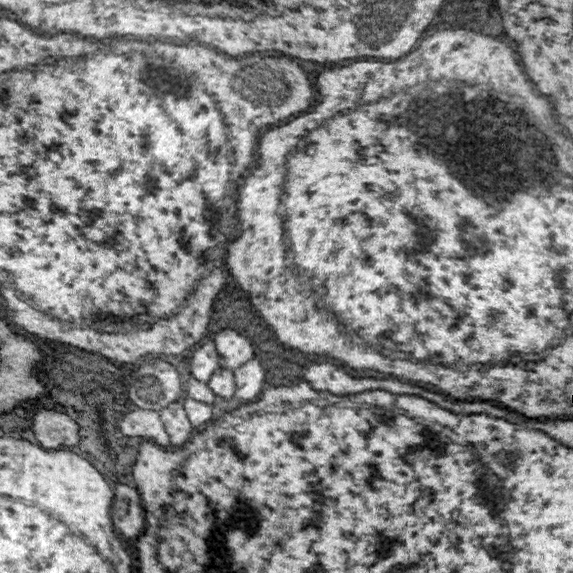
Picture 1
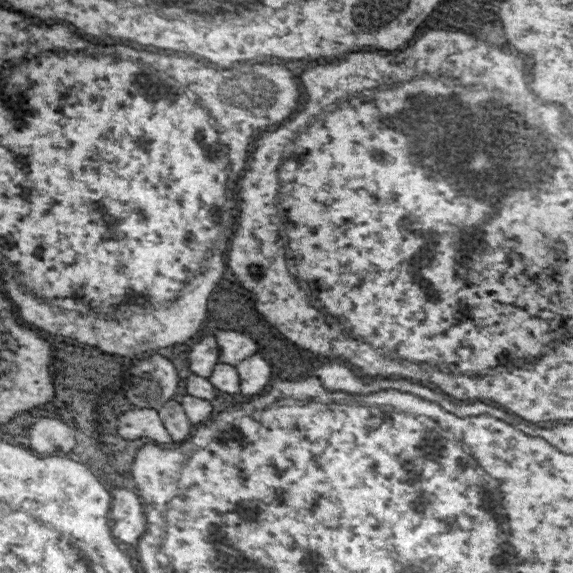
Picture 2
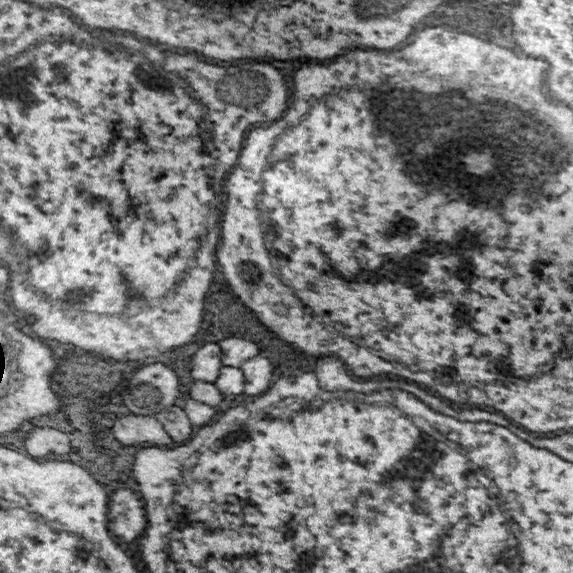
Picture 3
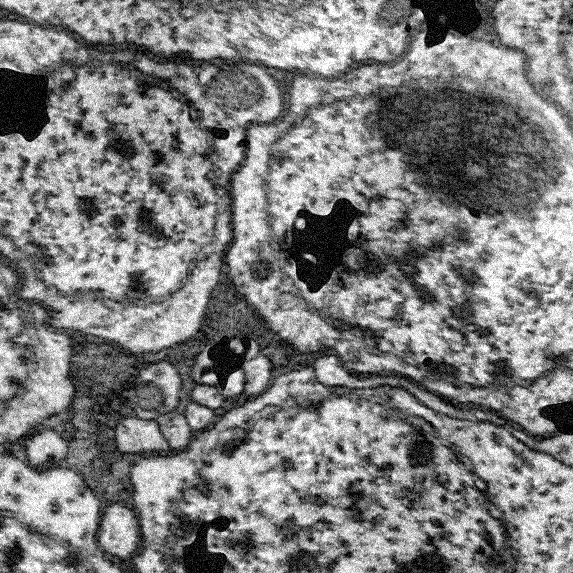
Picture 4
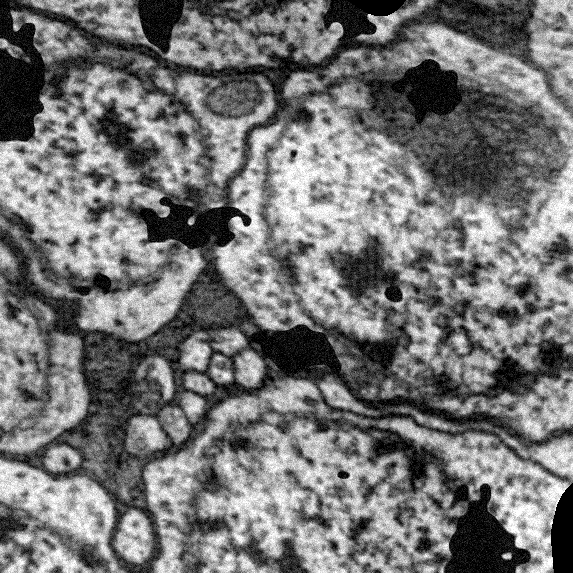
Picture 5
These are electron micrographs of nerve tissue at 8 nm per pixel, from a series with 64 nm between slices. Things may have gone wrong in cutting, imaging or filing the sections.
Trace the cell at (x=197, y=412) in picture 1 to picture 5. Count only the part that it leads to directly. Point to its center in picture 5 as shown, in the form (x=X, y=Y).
(x=195, y=407)

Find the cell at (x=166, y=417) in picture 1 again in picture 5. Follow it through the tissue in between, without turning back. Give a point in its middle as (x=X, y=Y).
(x=175, y=422)

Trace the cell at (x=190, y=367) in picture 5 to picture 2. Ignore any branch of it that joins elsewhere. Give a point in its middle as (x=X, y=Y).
(x=203, y=357)

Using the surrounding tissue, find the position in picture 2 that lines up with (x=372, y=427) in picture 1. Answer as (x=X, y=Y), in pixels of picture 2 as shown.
(x=380, y=423)

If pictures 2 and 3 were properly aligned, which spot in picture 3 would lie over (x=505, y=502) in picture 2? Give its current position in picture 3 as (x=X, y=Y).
(x=512, y=506)

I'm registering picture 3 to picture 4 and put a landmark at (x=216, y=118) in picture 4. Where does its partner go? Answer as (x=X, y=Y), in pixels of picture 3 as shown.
(x=215, y=118)

